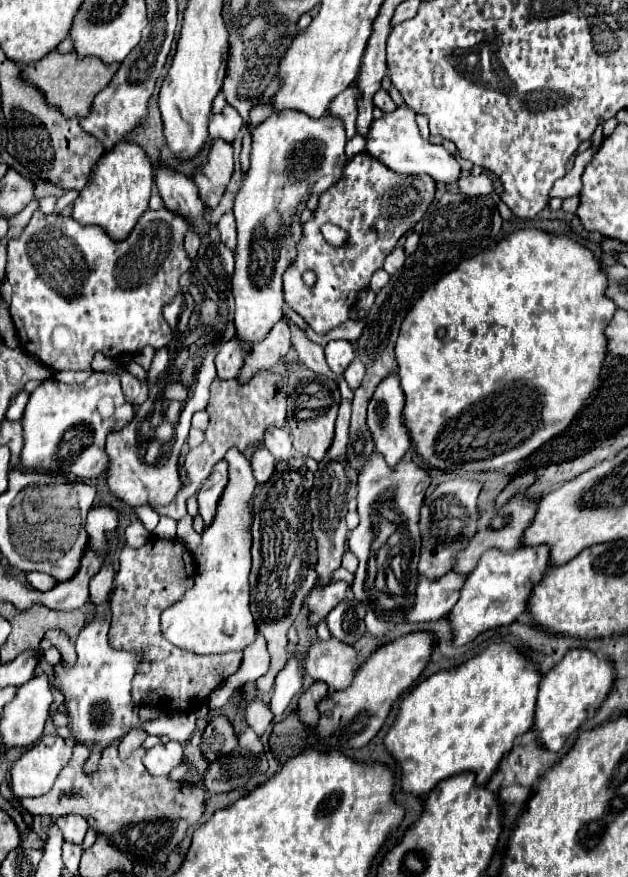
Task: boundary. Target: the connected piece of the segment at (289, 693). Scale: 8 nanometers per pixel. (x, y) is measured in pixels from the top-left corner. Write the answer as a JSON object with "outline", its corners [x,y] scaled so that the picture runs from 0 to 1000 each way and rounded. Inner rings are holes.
{"outline":[[[462,753],[439,773],[436,791],[430,798],[430,810],[433,810],[436,819],[446,819],[455,812],[465,796],[478,789],[478,782],[481,782],[481,769],[475,764],[471,753]]]}

